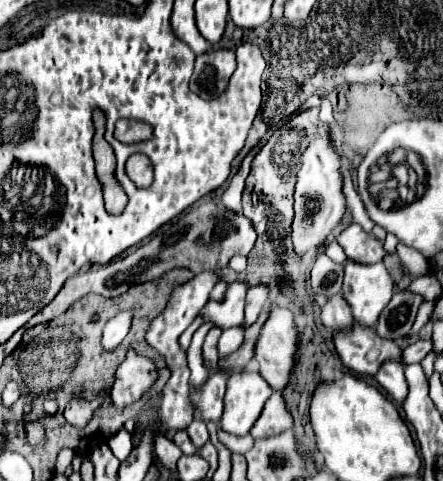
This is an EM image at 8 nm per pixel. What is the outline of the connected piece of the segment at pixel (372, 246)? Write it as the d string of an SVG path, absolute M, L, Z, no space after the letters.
M351 223L339 237L339 245L343 247L345 255L357 263L369 265L369 263L379 263L385 257L383 243L377 241L373 235L363 231L357 223Z

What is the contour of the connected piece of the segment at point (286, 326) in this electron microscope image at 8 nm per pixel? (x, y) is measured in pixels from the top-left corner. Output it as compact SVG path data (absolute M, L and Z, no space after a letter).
M275 305L269 319L261 327L261 337L259 337L257 347L255 347L255 359L259 363L261 377L275 391L283 391L289 383L293 363L297 361L297 339L299 339L299 335L297 335L297 325L293 323L293 313L289 309L283 309L283 307Z

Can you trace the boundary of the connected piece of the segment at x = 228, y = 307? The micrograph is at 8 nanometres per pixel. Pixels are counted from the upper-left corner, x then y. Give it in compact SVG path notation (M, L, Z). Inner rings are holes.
M241 281L229 283L229 291L223 299L223 303L209 301L205 309L200 312L199 317L182 333L179 343L184 350L190 346L192 336L201 323L212 322L219 325L221 329L237 327L243 323L243 307L245 307L245 293L247 285Z

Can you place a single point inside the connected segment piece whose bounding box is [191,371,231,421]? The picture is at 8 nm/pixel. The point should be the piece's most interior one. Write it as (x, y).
(209, 398)

